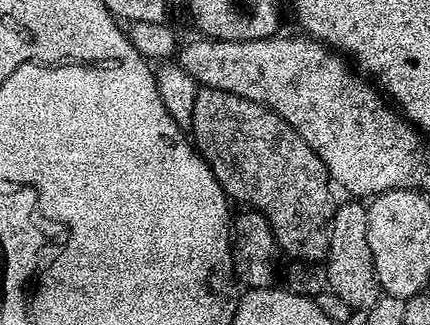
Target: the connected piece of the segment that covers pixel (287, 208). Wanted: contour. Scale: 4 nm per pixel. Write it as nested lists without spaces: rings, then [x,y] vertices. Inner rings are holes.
[[[201,87],[198,88],[195,99],[191,140],[197,152],[209,164],[209,170],[220,183],[225,196],[234,202],[242,201],[245,204],[242,206],[265,217],[273,232],[274,242],[279,243],[280,252],[282,249],[293,256],[290,258],[300,259],[305,263],[317,263],[324,258],[325,252],[329,249],[329,222],[333,219],[335,208],[329,172],[325,170],[325,164],[315,150],[278,113],[259,104],[258,101],[243,99],[227,91]],[[288,225],[302,225],[302,229],[289,229],[284,233]]]

